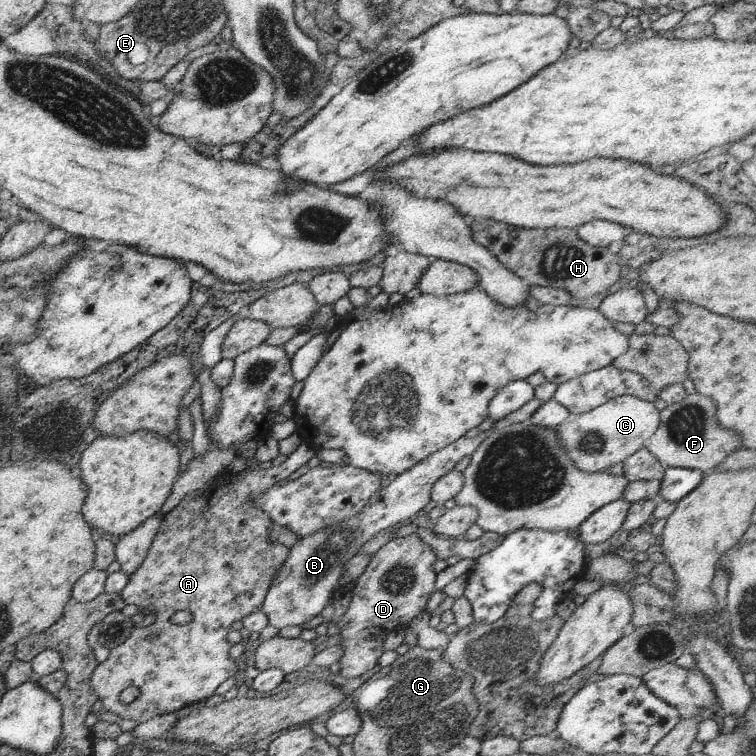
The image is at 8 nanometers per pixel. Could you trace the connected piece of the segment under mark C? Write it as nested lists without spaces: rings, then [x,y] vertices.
[[[621,396],[608,400],[594,410],[579,414],[575,420],[554,427],[556,438],[562,448],[574,460],[576,468],[588,474],[606,472],[612,465],[624,462],[625,458],[636,454],[644,448],[649,438],[660,426],[660,410],[653,402],[636,398],[636,396]]]

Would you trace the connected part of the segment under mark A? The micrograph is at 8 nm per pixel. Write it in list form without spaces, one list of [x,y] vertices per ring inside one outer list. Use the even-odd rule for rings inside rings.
[[[302,440],[300,446],[280,466],[267,469],[258,466],[254,470],[240,471],[237,474],[223,472],[222,481],[214,479],[210,490],[186,496],[168,516],[162,518],[162,524],[151,540],[142,564],[130,576],[126,587],[119,594],[126,604],[138,608],[139,618],[154,616],[156,621],[146,626],[146,630],[138,630],[132,642],[112,646],[108,658],[97,663],[91,674],[92,688],[120,718],[134,719],[141,723],[152,716],[170,714],[186,706],[202,705],[228,678],[236,676],[238,663],[230,658],[231,645],[227,639],[230,626],[249,614],[262,610],[266,594],[276,580],[278,570],[288,560],[288,549],[270,540],[273,528],[270,516],[259,505],[255,505],[254,500],[260,494],[268,492],[276,482],[286,481],[292,472],[304,466],[315,453],[315,448]],[[178,610],[188,610],[192,614],[192,620],[183,626],[173,624],[172,614],[176,614]],[[159,632],[162,634],[161,640],[156,638],[158,642],[155,644],[149,642],[148,636],[156,636]],[[130,686],[135,686],[140,694],[131,703],[124,704],[118,696],[124,688]]]

